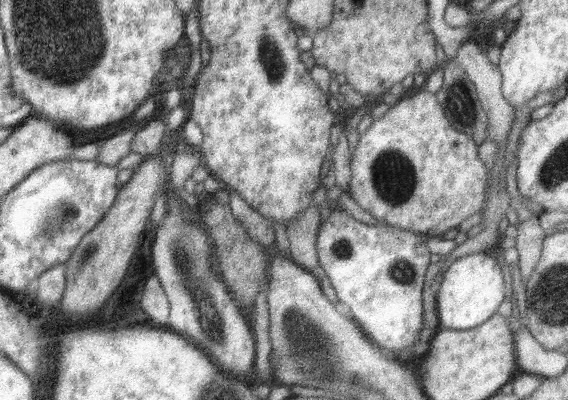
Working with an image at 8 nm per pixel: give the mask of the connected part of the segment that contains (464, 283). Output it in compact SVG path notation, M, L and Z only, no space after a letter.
M490 253L470 254L457 258L448 266L448 270L443 274L437 296L437 314L440 328L444 330L468 330L475 326L480 326L486 322L493 314L498 313L500 304L504 304L509 298L504 282L502 268L498 265L494 256Z

